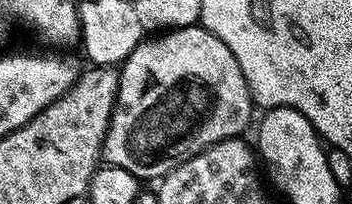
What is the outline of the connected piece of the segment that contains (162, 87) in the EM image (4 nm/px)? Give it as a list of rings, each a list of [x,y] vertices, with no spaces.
[[[203,25],[182,27],[141,43],[123,64],[120,102],[112,114],[102,159],[107,166],[126,169],[126,173],[141,181],[163,181],[170,172],[179,169],[181,163],[188,163],[214,145],[247,136],[252,111],[252,94],[234,53]]]

